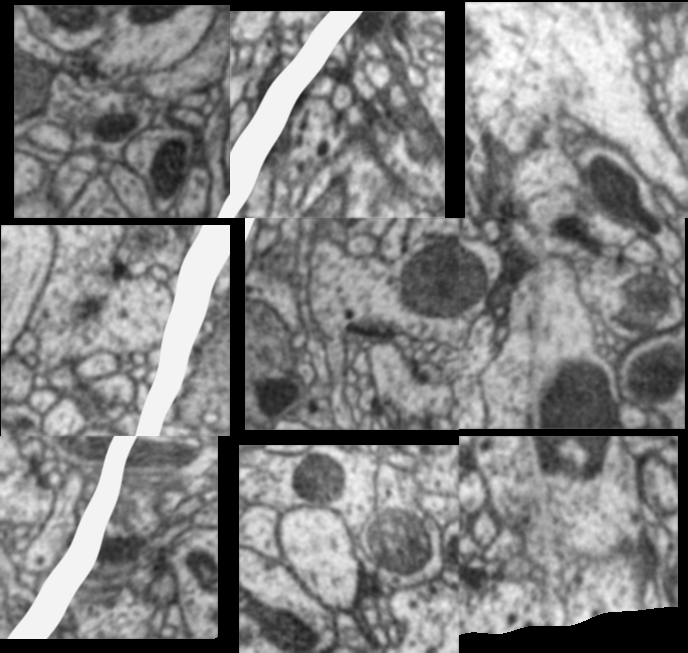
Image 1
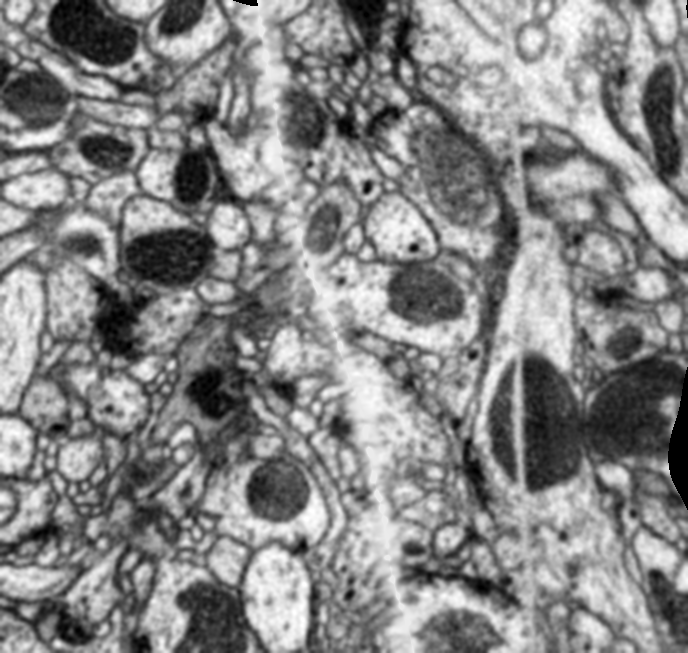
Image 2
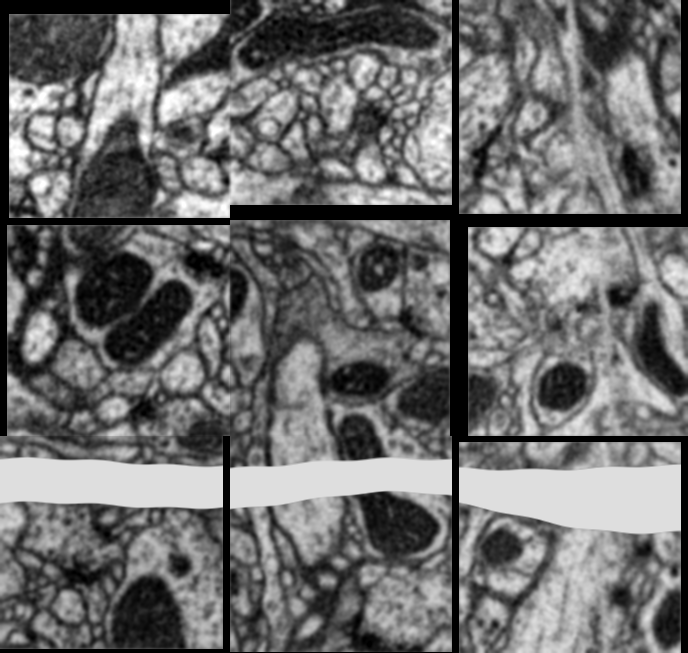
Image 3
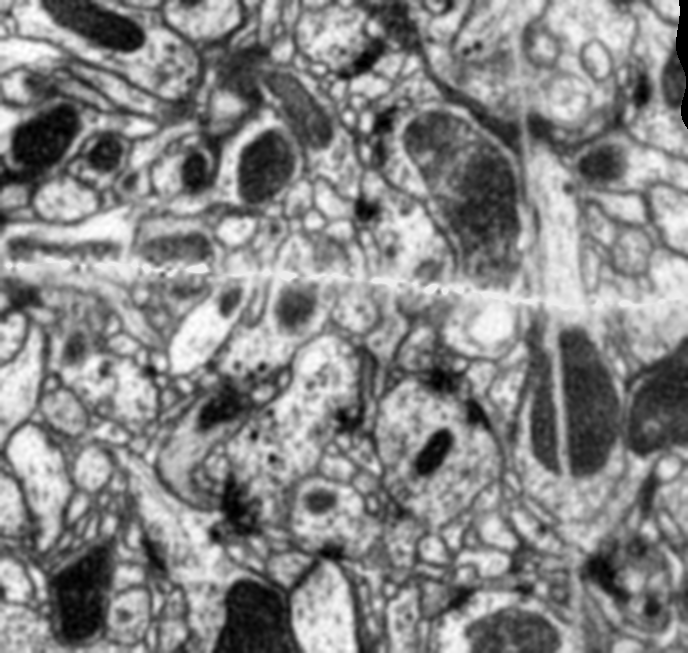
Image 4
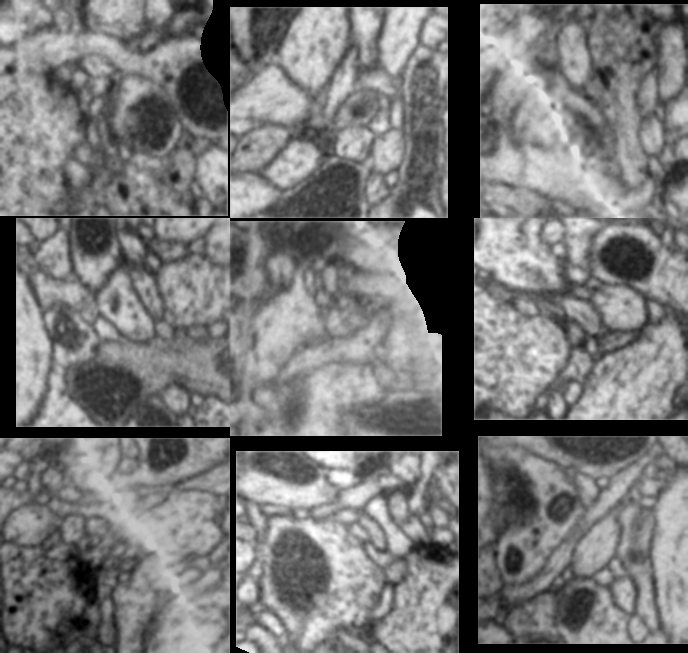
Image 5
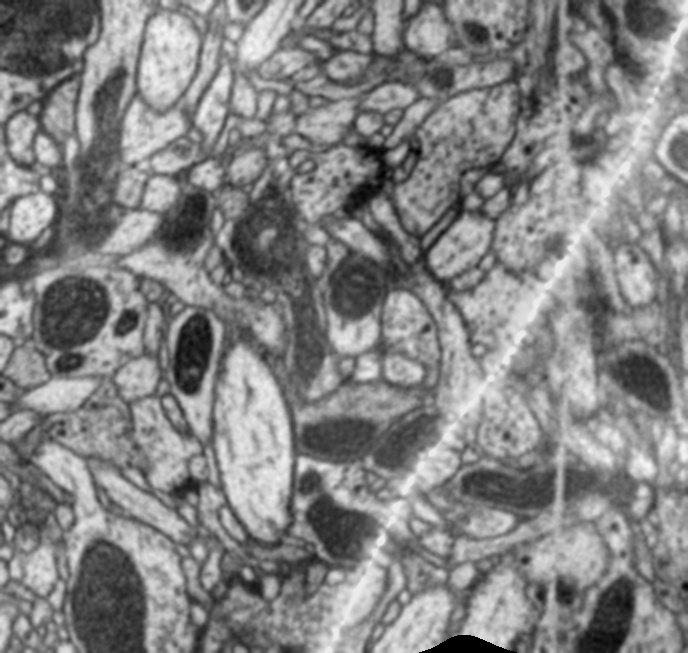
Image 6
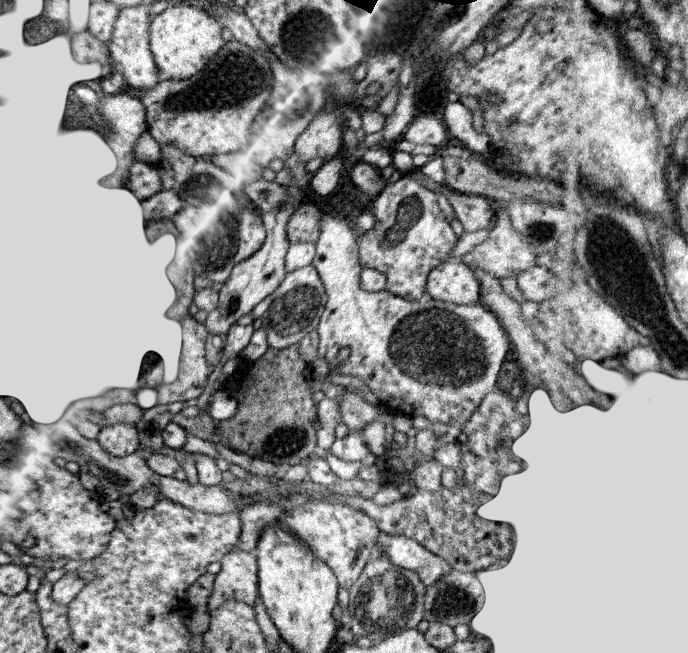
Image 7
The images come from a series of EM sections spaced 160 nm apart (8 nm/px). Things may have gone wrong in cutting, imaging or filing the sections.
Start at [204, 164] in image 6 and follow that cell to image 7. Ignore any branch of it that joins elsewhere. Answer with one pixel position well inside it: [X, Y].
[252, 233]

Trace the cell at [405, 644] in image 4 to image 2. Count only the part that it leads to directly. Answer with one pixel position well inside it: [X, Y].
[366, 568]

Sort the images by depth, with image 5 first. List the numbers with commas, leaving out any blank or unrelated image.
5, 6, 3, 7, 1, 2, 4

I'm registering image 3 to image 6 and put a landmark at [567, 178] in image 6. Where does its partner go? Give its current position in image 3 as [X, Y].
[581, 147]

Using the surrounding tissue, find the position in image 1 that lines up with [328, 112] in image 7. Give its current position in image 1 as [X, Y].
[245, 31]

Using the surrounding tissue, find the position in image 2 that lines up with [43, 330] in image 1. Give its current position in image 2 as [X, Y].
[63, 353]

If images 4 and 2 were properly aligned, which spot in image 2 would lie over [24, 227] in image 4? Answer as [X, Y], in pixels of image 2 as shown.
[15, 210]

